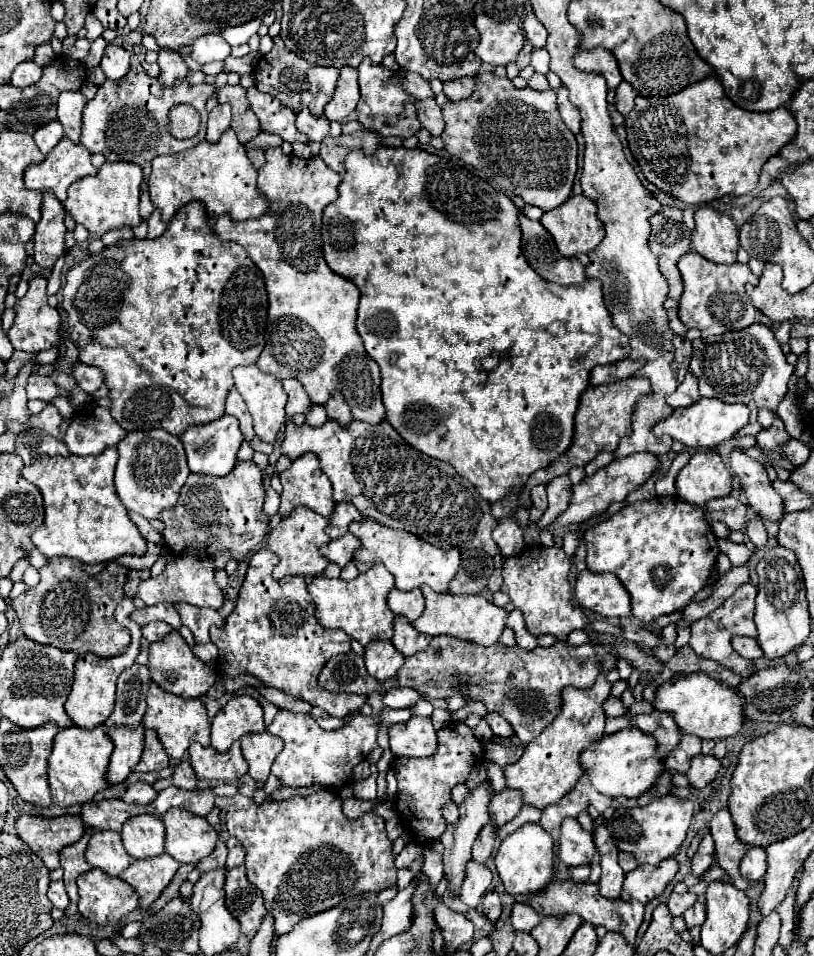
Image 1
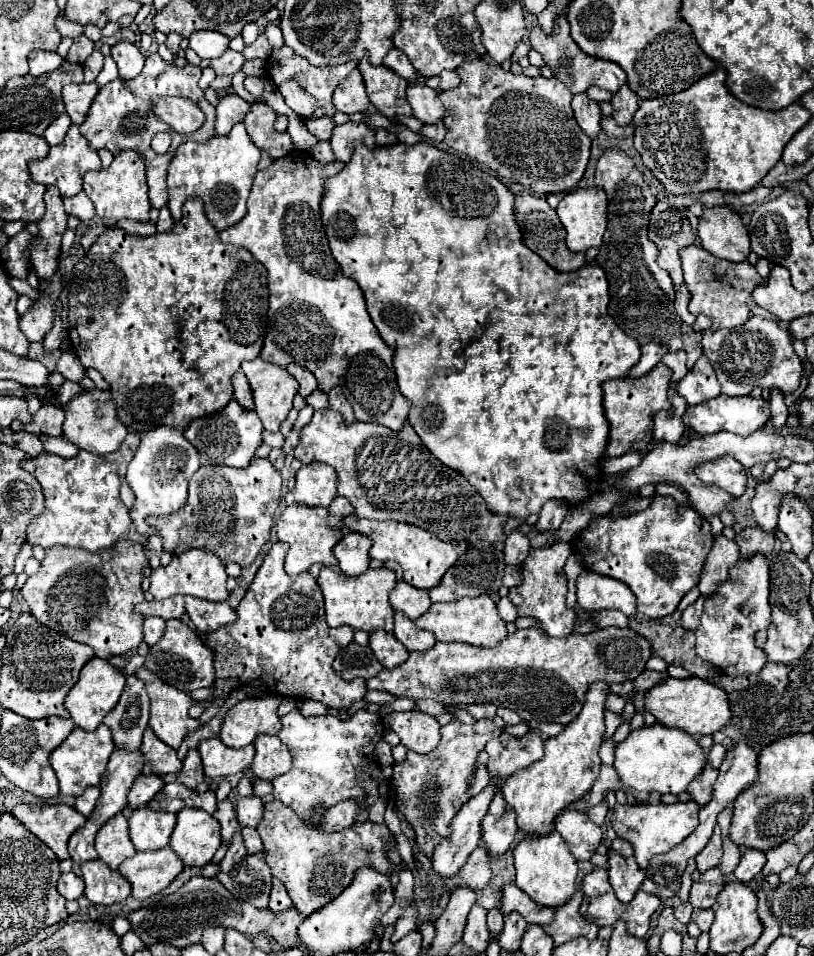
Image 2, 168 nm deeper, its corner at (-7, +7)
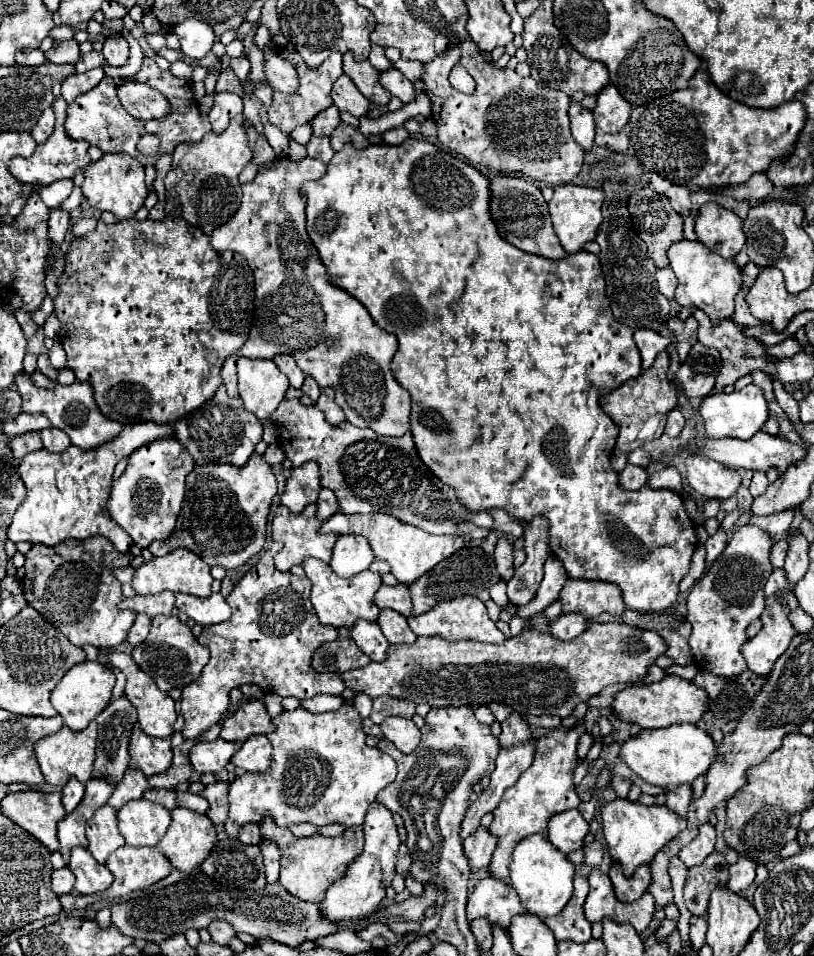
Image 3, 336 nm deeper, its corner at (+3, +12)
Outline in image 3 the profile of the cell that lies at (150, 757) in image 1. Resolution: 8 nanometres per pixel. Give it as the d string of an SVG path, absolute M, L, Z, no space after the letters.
M138 725L130 737L130 767L144 771L148 777L162 773L172 763L170 739L156 739L146 735Z

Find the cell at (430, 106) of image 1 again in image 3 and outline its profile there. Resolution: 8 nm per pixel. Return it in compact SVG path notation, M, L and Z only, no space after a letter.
M398 69L384 71L380 75L380 83L384 85L384 89L388 89L392 95L396 95L402 103L412 103L416 99L414 85Z

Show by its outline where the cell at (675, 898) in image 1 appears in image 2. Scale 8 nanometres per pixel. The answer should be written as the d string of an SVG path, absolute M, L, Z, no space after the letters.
M710 868L708 872L702 874L702 878L698 882L692 884L690 890L690 904L696 910L708 910L716 904L716 896L718 892L724 888L726 880L724 874L720 872L720 868Z

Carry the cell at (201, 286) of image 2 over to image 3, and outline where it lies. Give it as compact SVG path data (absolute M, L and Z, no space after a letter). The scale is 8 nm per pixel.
M176 209L164 221L124 219L114 225L108 225L100 219L92 233L78 237L70 243L70 249L66 253L66 267L60 275L58 285L60 285L60 295L54 299L54 309L62 323L62 327L58 331L58 341L68 355L68 367L76 373L76 379L92 383L94 399L96 399L96 405L100 407L100 411L108 419L120 421L122 425L146 423L146 421L152 421L158 425L162 425L162 423L172 425L186 413L204 405L222 385L220 369L222 369L224 359L230 357L232 353L238 353L242 349L242 345L246 343L250 325L252 325L252 315L254 315L254 275L252 275L246 259L234 251L214 251L210 247L210 237L204 231L188 225L180 217L180 209Z

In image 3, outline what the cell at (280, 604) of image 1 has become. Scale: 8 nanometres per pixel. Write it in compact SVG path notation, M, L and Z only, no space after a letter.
M270 543L258 563L238 581L226 603L232 607L232 617L220 625L202 629L200 645L210 649L210 661L202 669L200 679L182 689L182 715L186 739L196 739L210 725L218 723L228 709L228 693L232 687L256 683L264 693L294 695L308 699L318 693L342 695L346 683L340 675L320 675L312 669L314 651L330 641L336 641L338 629L322 625L310 603L310 581L292 573L282 573L274 567L274 555L280 543Z

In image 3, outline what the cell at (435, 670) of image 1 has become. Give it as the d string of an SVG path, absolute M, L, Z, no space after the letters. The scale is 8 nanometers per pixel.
M592 623L582 635L572 641L560 641L550 633L526 629L516 637L508 637L500 645L478 641L448 641L442 637L418 637L412 645L390 645L384 663L370 663L364 669L342 673L346 687L370 697L390 695L410 699L414 703L428 703L430 707L480 707L492 701L512 707L516 713L558 715L570 717L580 701L588 701L612 683L634 683L642 679L648 667L666 649L664 639L656 631L640 631L624 623Z

